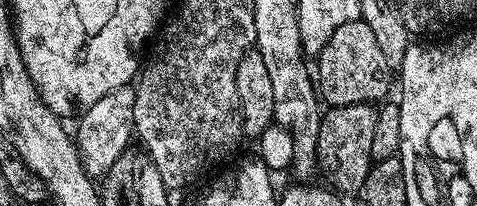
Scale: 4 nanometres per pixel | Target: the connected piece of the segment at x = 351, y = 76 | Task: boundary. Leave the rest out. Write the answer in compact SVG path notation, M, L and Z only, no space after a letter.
M365 21L341 24L341 28L337 28L333 36L329 36L325 48L317 56L317 62L317 86L321 91L322 101L328 107L362 102L375 104L388 97L393 63L385 60L381 47L377 45L377 36L373 36L373 28L369 28Z

